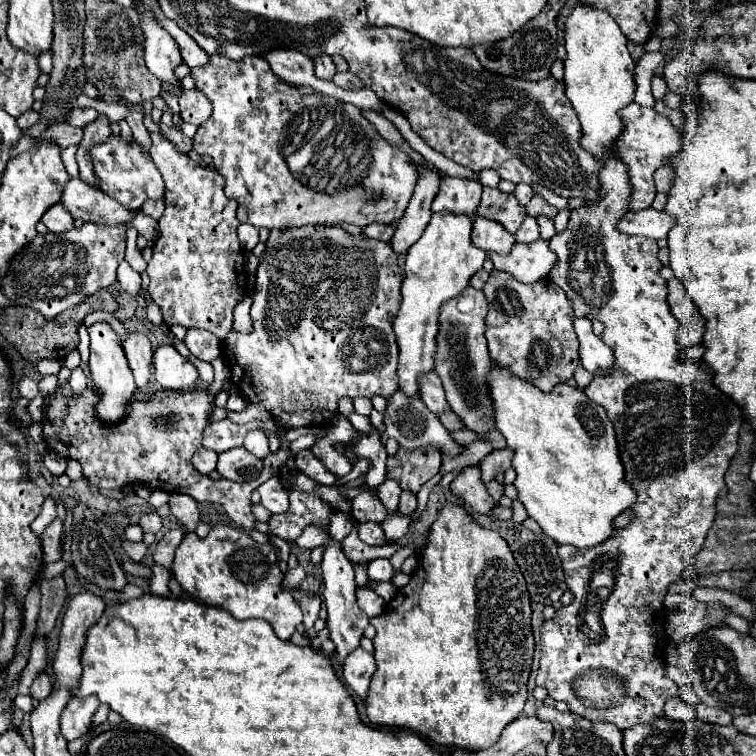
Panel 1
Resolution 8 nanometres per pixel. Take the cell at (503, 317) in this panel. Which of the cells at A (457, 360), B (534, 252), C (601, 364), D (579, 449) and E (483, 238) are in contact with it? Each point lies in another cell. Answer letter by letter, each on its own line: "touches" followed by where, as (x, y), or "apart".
A: touches (485, 324)
B: touches (517, 279)
C: touches (578, 341)
D: touches (525, 379)
E: apart

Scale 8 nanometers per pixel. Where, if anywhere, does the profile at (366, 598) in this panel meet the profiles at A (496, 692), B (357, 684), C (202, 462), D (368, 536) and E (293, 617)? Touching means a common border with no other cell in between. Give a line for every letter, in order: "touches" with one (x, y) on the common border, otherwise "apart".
A: touches (381, 614)
B: apart
C: apart
D: apart
E: apart

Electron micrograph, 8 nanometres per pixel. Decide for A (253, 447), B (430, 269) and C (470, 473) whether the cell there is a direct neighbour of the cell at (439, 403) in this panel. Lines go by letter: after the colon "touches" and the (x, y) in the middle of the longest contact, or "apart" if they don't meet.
A: apart
B: touches (420, 388)
C: apart

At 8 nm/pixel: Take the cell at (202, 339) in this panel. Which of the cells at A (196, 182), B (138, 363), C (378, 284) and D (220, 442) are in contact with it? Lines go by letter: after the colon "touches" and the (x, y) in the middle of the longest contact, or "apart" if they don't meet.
A: touches (207, 331)
B: apart
C: touches (221, 348)
D: apart

